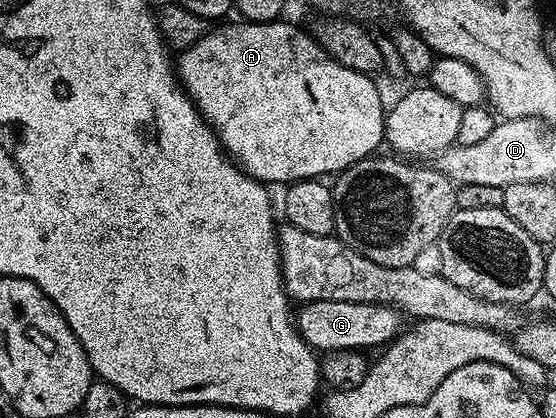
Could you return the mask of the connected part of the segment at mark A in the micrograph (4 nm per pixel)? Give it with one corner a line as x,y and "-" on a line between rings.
239,21
240,23
228,23
225,27
209,29
204,36
190,49
179,52
174,63
174,70
178,76
178,82
183,90
188,92
196,108
200,110
200,115
206,123
212,126
212,132
219,139
221,147
224,148
225,155
240,168
241,171
251,177
259,179
265,185
281,183
287,185
296,182
297,179
320,179
321,177
335,176
337,173
352,167
358,161
375,156
376,151
385,142
384,138
384,116
386,114
386,103
380,100
380,91
376,88
376,83
371,74
346,69
337,59
332,58
319,42
311,34
299,31
292,23
285,21
273,21
271,23
250,23

